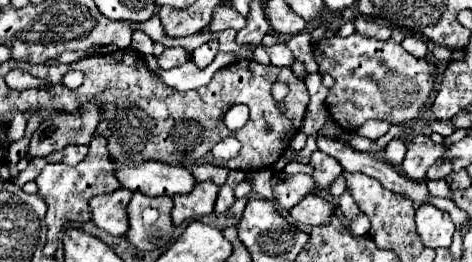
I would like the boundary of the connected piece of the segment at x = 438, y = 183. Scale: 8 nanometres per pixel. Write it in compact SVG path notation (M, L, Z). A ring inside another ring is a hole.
M431 180L431 182L427 182L427 186L429 186L431 196L451 198L451 190L449 190L449 186L447 186L447 182L445 182L445 180Z

